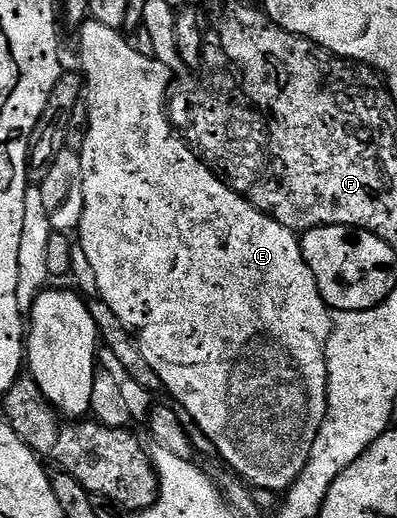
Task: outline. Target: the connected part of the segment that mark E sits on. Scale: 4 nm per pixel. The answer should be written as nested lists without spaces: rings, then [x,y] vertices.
[[[87,20],[83,25],[79,26],[80,33],[80,66],[79,72],[82,74],[83,84],[86,86],[86,105],[88,101],[88,125],[84,129],[84,145],[78,150],[80,155],[80,166],[82,167],[82,199],[84,206],[82,207],[82,215],[80,219],[80,227],[78,230],[78,244],[86,253],[87,262],[94,271],[94,279],[97,280],[97,294],[99,300],[106,303],[106,307],[110,307],[110,311],[114,311],[114,315],[123,323],[124,328],[129,330],[136,342],[140,346],[140,354],[142,359],[146,359],[146,363],[154,371],[154,375],[158,375],[163,392],[168,392],[182,408],[188,412],[188,417],[204,432],[204,437],[210,444],[216,448],[216,453],[229,465],[231,472],[235,474],[239,480],[247,483],[253,490],[258,489],[280,489],[287,490],[288,486],[295,480],[297,474],[300,473],[301,462],[307,458],[308,451],[311,449],[314,439],[318,435],[318,431],[324,422],[324,415],[328,410],[328,372],[326,371],[324,348],[328,342],[328,335],[332,330],[332,318],[328,304],[322,299],[322,295],[318,291],[318,285],[314,279],[314,275],[310,271],[304,256],[300,251],[300,243],[297,234],[293,230],[287,229],[282,223],[277,221],[264,221],[264,213],[258,211],[252,205],[244,205],[244,201],[240,201],[240,197],[232,197],[229,189],[224,189],[224,185],[216,185],[216,181],[212,181],[212,177],[208,177],[208,173],[204,173],[204,169],[200,169],[200,165],[196,165],[196,161],[192,161],[192,155],[184,153],[184,145],[176,145],[176,141],[172,141],[172,137],[168,137],[168,125],[164,125],[164,117],[160,117],[160,93],[170,93],[170,90],[164,86],[164,73],[167,67],[155,57],[147,52],[139,53],[126,38],[120,29],[111,29],[106,27],[106,23],[98,23],[94,20]]]

